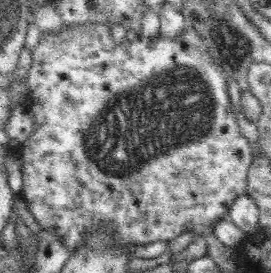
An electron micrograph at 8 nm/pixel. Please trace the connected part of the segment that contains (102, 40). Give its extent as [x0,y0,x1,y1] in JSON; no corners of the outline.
[20,21,251,250]

